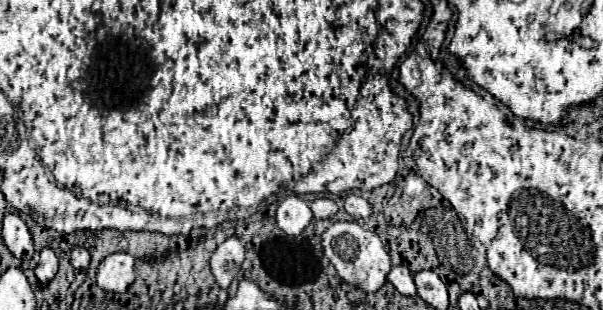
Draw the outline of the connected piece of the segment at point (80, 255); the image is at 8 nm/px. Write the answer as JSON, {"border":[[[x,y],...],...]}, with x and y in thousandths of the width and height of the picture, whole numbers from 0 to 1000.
{"border":[[[133,794],[119,800],[116,852],[119,852],[123,865],[143,865],[143,858],[146,858],[146,845],[149,845],[149,819],[146,819],[146,806],[143,806],[143,800],[133,800]]]}

